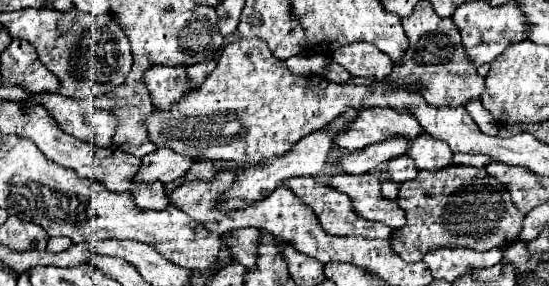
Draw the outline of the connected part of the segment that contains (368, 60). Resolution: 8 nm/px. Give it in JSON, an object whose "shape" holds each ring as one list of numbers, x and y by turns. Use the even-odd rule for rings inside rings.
{"shape":[[351,43,345,47,339,47,333,55,337,65,345,67,351,75,357,77,373,77,373,79,385,79,393,71,393,61,377,51,371,43]]}

